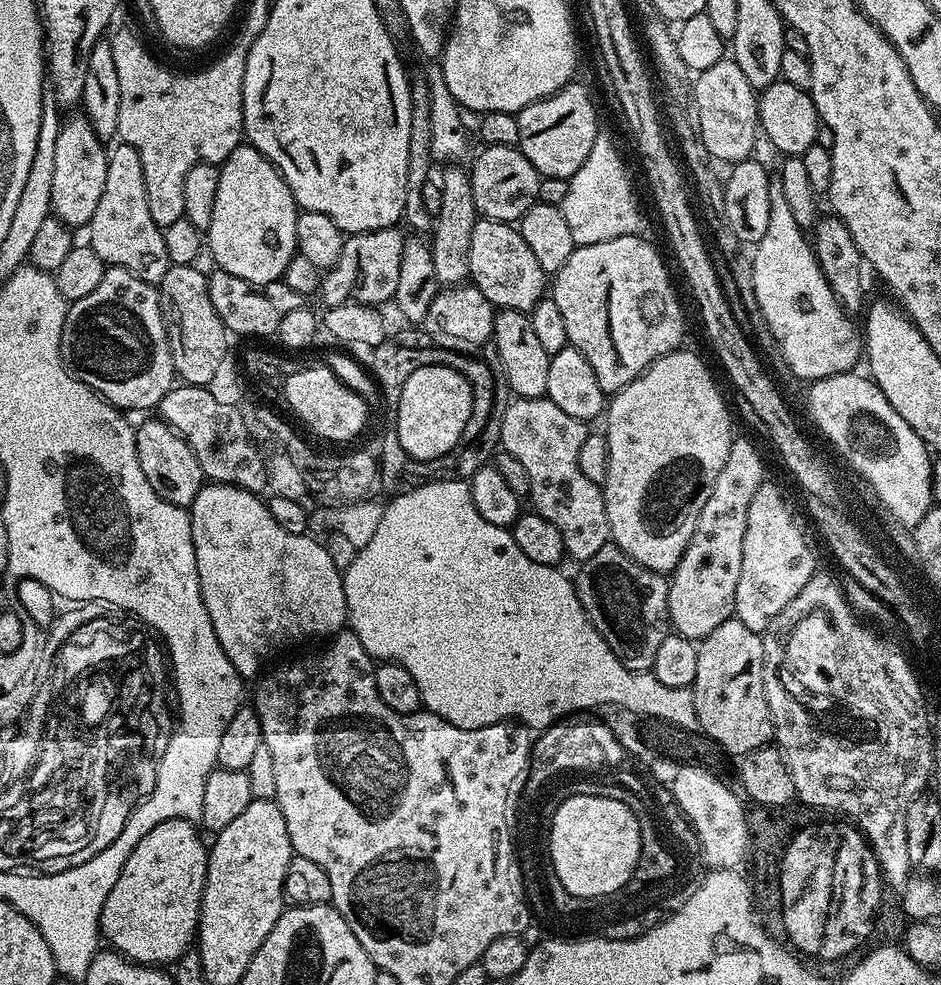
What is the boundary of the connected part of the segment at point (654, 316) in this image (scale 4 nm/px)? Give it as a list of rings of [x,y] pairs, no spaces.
[[[643,235],[623,236],[622,238],[610,238],[606,242],[594,242],[593,244],[582,244],[576,247],[566,258],[566,266],[558,270],[550,280],[550,298],[554,306],[558,306],[559,312],[562,313],[562,322],[566,326],[566,338],[569,345],[576,348],[590,362],[590,370],[594,370],[594,378],[598,378],[598,386],[606,394],[615,394],[621,392],[634,378],[639,376],[651,366],[660,356],[665,356],[671,352],[677,351],[684,340],[684,312],[680,309],[680,300],[676,297],[676,292],[672,289],[672,280],[668,277],[668,268],[664,265],[662,257],[656,253],[656,248],[652,244],[647,244],[643,240]]]

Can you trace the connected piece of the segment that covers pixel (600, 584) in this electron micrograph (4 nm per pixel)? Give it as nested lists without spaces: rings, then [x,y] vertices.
[[[615,546],[598,550],[594,558],[583,561],[577,568],[580,569],[574,575],[574,583],[582,610],[586,610],[606,646],[614,650],[622,666],[635,672],[649,671],[662,638],[670,634],[669,577],[662,572],[651,572]]]

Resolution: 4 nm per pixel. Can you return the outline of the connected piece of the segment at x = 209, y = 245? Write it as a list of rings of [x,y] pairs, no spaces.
[[[241,142],[233,152],[231,152],[223,164],[219,165],[220,177],[218,178],[218,194],[214,194],[214,210],[210,214],[210,226],[206,230],[206,248],[212,251],[212,260],[219,271],[226,274],[234,274],[234,278],[242,278],[251,284],[269,284],[275,280],[281,279],[286,270],[286,266],[291,262],[292,257],[297,255],[296,251],[296,214],[298,205],[296,199],[292,196],[292,192],[288,188],[287,182],[280,177],[280,171],[262,155],[259,150],[253,148],[247,142]]]

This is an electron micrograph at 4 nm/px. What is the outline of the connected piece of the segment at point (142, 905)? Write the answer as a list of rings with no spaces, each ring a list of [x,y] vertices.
[[[166,818],[158,822],[138,846],[134,846],[130,858],[126,858],[126,866],[122,866],[114,882],[114,890],[106,894],[106,902],[100,911],[100,935],[111,951],[119,952],[136,964],[169,966],[191,944],[193,947],[200,926],[200,903],[206,886],[209,849],[195,827],[197,825],[188,818]]]

